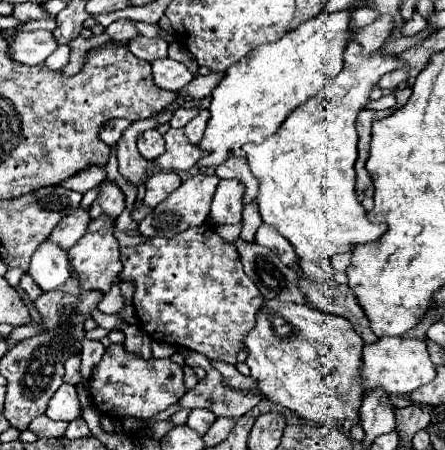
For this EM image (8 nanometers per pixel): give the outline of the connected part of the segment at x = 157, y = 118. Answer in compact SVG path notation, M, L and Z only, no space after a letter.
M165 109L159 115L153 115L143 121L133 121L117 141L117 161L119 161L119 173L125 175L133 185L137 185L141 179L147 177L147 161L137 151L137 137L147 131L155 129L171 119L175 109Z

